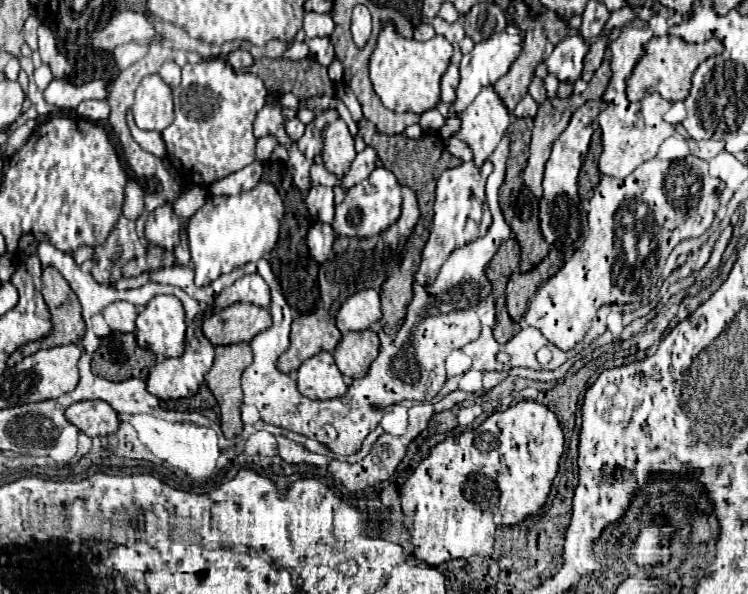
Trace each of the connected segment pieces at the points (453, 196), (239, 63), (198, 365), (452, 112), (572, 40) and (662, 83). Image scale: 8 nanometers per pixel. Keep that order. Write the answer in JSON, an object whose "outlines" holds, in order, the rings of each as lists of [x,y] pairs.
{"outlines":[[[[486,160],[481,168],[476,168],[472,162],[464,162],[462,166],[448,168],[440,174],[438,186],[436,186],[432,232],[430,232],[430,238],[428,238],[424,250],[422,250],[420,268],[414,274],[416,282],[432,284],[436,280],[438,270],[442,268],[444,260],[456,248],[456,240],[462,240],[462,246],[464,246],[488,232],[492,218],[490,218],[488,202],[484,196],[484,184],[486,184],[486,178],[490,172],[492,172],[492,163]]],[[[234,50],[228,54],[228,62],[238,70],[238,68],[248,68],[254,62],[254,58],[246,50]]],[[[189,323],[186,330],[186,343],[184,348],[184,354],[178,356],[178,358],[164,358],[162,362],[158,362],[150,374],[148,374],[148,380],[146,380],[146,388],[150,394],[162,398],[162,400],[176,400],[176,398],[188,398],[188,396],[194,396],[196,390],[200,388],[200,384],[204,382],[204,376],[206,372],[210,370],[212,366],[215,351],[212,343],[203,335],[202,329],[199,326],[199,340],[195,335],[196,325]]],[[[512,24],[506,26],[504,32],[500,34],[494,34],[492,38],[480,42],[474,46],[474,50],[470,54],[464,54],[462,56],[462,62],[460,62],[460,84],[456,88],[456,100],[446,104],[446,102],[440,102],[436,108],[438,112],[444,116],[444,118],[458,118],[466,106],[480,94],[480,90],[488,84],[494,84],[500,76],[504,76],[508,72],[508,68],[512,66],[512,62],[516,60],[516,56],[520,54],[520,42],[522,42],[522,36],[520,36],[520,30]]],[[[580,34],[566,36],[562,42],[556,44],[554,52],[546,58],[548,72],[556,74],[560,82],[578,80],[582,74],[582,66],[588,50],[590,50],[590,42],[584,40],[584,36]]],[[[674,36],[652,38],[648,44],[644,44],[644,54],[638,58],[632,74],[626,80],[626,96],[630,102],[638,102],[646,94],[658,92],[662,94],[662,98],[670,102],[686,100],[690,92],[690,78],[698,68],[698,64],[720,52],[722,52],[722,44],[716,38],[700,44],[688,44],[682,38],[674,38]]]]}

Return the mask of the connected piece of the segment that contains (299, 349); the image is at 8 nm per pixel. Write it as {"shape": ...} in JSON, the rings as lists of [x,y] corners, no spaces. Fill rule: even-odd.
{"shape":[[[318,306],[311,313],[300,315],[292,322],[290,348],[278,358],[276,368],[284,374],[290,374],[298,370],[306,358],[324,350],[332,352],[340,338],[342,334],[336,326],[332,326],[328,310]]]}

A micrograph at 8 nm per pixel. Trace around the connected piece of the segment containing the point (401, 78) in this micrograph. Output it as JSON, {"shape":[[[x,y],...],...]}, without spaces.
{"shape":[[[384,20],[374,52],[370,56],[370,82],[384,108],[394,112],[422,114],[434,108],[440,100],[440,78],[446,72],[452,56],[452,46],[444,36],[434,36],[428,42],[416,42],[398,34],[394,20]]]}

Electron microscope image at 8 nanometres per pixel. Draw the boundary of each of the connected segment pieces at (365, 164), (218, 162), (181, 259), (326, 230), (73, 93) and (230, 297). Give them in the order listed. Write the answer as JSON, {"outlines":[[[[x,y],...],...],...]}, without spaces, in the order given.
{"outlines":[[[[366,146],[362,152],[358,152],[354,162],[352,162],[352,166],[350,166],[350,170],[342,178],[342,186],[350,188],[350,186],[358,184],[360,180],[368,178],[370,172],[374,170],[376,160],[378,160],[378,152],[372,146]]],[[[212,58],[182,68],[180,84],[180,110],[174,122],[162,132],[166,154],[178,174],[198,186],[238,172],[254,162],[256,138],[252,124],[258,110],[266,104],[268,90],[256,74],[234,74],[222,58]]],[[[182,228],[182,240],[180,240],[180,244],[174,248],[174,256],[176,256],[176,262],[178,262],[178,264],[182,264],[182,266],[186,266],[186,264],[190,262],[188,238],[186,238],[186,232],[184,232],[184,228]]],[[[316,222],[308,228],[306,232],[306,246],[308,246],[308,254],[316,264],[322,264],[328,258],[328,252],[332,248],[332,240],[334,240],[334,232],[330,224],[322,224]]],[[[54,78],[48,88],[44,90],[44,98],[48,104],[54,104],[58,108],[76,108],[82,100],[90,98],[106,98],[106,82],[104,80],[92,80],[84,86],[74,86],[66,78]]],[[[248,274],[240,280],[236,280],[230,288],[220,292],[220,296],[214,302],[214,310],[220,312],[220,310],[224,310],[224,308],[228,308],[230,304],[236,304],[236,302],[268,308],[270,290],[268,290],[268,284],[262,280],[262,276]]]]}

